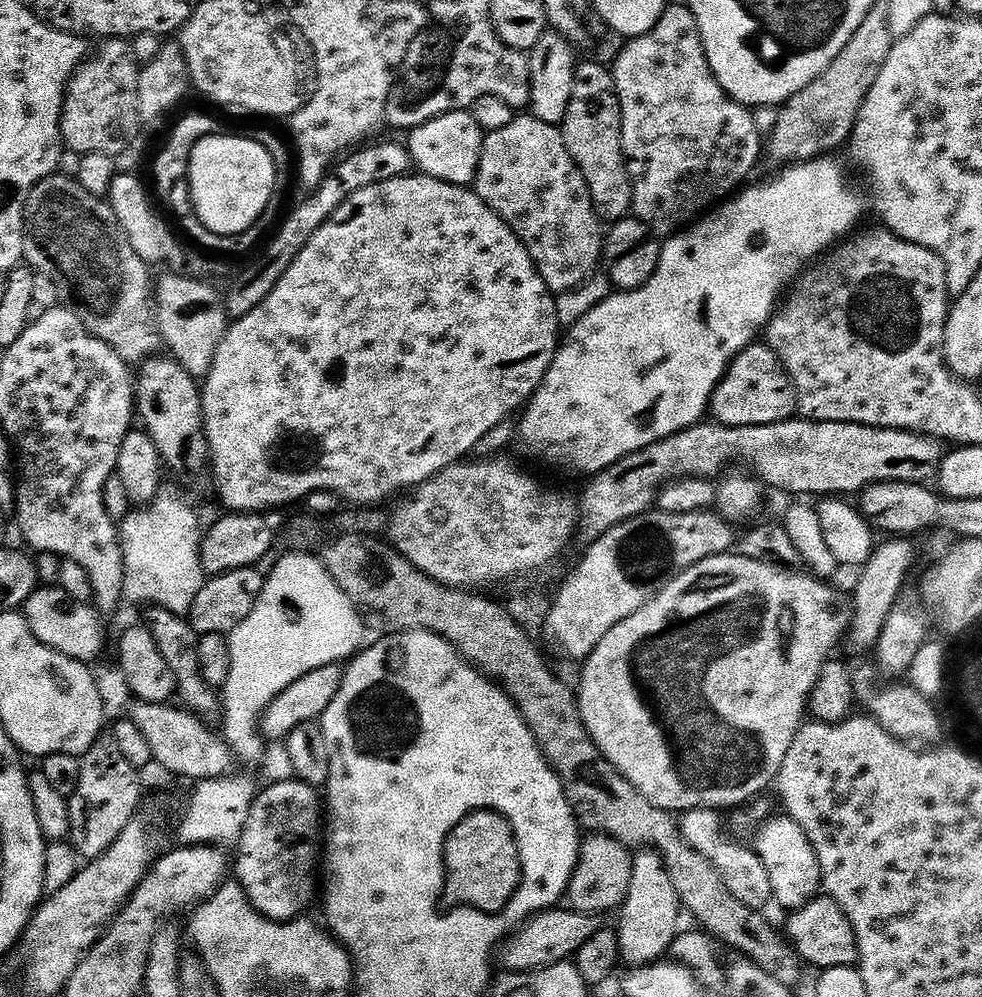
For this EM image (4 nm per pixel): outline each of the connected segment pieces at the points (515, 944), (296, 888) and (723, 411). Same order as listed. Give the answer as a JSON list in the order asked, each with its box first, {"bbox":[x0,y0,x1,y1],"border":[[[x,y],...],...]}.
[{"bbox":[503,907,601,972],"border":[[[563,907],[537,912],[507,941],[503,967],[509,972],[533,972],[536,969],[550,967],[552,964],[571,961],[592,938],[601,931],[595,915],[584,915],[575,910],[563,912]]]},{"bbox":[234,778,322,922],"border":[[[289,778],[290,780],[280,780],[277,784],[272,784],[268,789],[261,791],[257,795],[256,800],[252,803],[252,809],[248,815],[248,821],[244,827],[244,832],[241,834],[238,847],[240,847],[240,857],[237,858],[236,864],[234,860],[234,870],[236,866],[235,879],[238,881],[241,888],[244,890],[244,895],[248,897],[249,904],[256,909],[260,915],[265,916],[267,920],[278,920],[287,922],[290,920],[301,919],[305,915],[304,912],[312,904],[312,899],[317,899],[318,884],[316,888],[316,871],[321,871],[322,868],[322,796],[315,787],[304,784],[303,781],[297,778]]]},{"bbox":[710,342,798,428],"border":[[[753,342],[741,352],[728,366],[728,373],[714,390],[710,405],[710,416],[717,424],[725,428],[741,428],[742,426],[766,426],[784,420],[784,412],[788,412],[788,400],[798,396],[788,372],[784,368],[773,348],[767,343]]]}]

